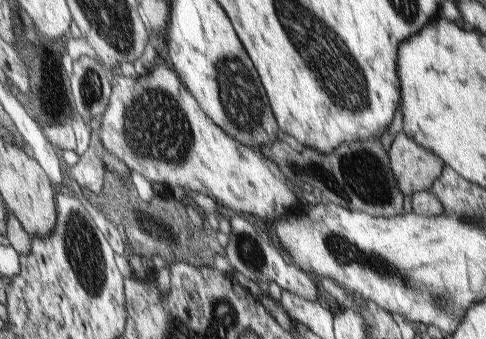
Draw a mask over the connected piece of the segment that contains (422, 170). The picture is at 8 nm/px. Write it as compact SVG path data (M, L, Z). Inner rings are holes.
M404 131L392 141L389 161L398 190L411 198L416 192L431 190L444 170L442 160L436 154L416 144Z

